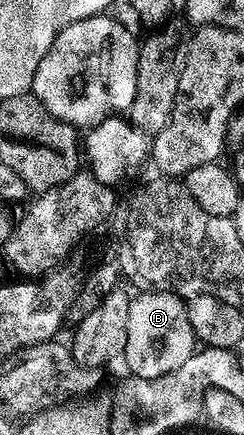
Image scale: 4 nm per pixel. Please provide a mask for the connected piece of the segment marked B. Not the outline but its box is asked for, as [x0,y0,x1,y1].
[122,291,196,380]

